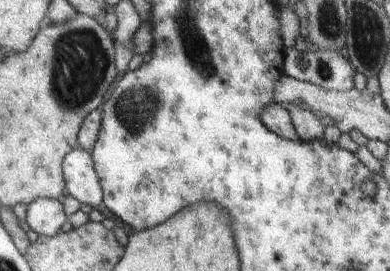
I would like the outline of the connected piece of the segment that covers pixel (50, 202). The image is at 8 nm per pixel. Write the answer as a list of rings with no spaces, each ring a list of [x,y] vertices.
[[[39,198],[28,205],[26,223],[39,236],[55,237],[61,233],[63,225],[70,221],[61,200]]]

